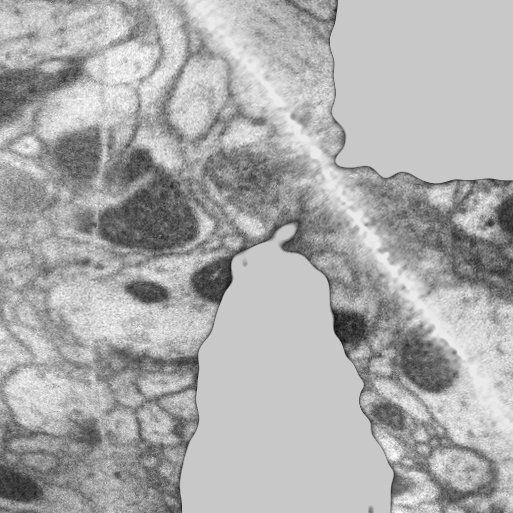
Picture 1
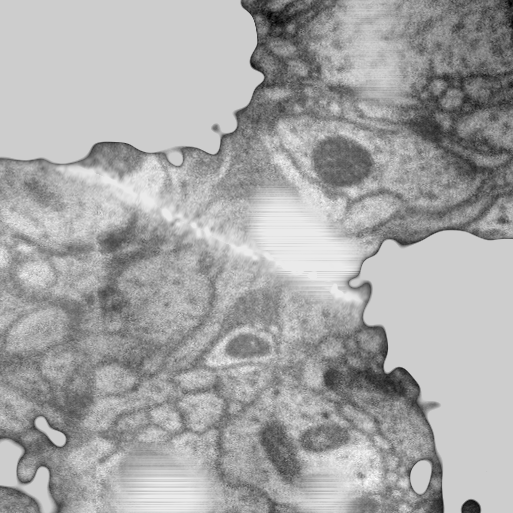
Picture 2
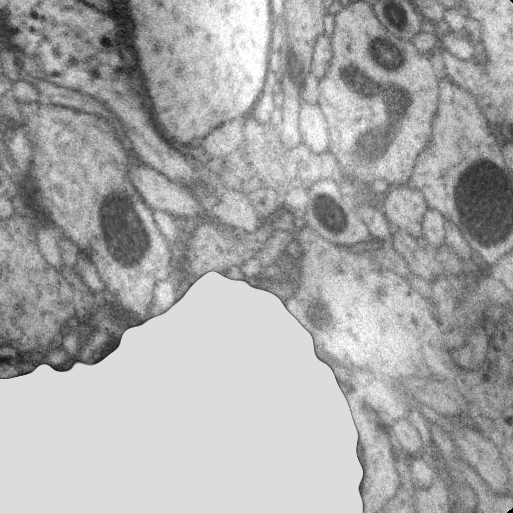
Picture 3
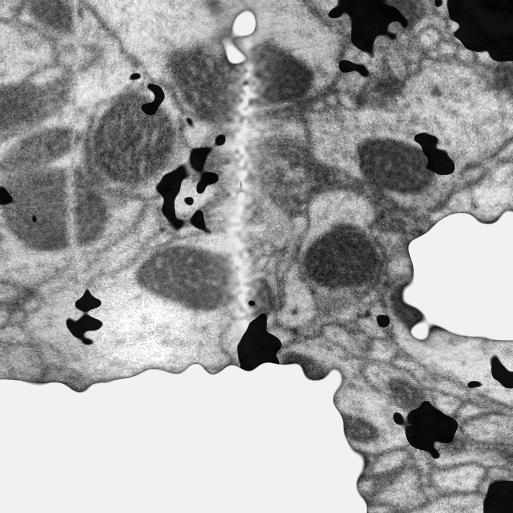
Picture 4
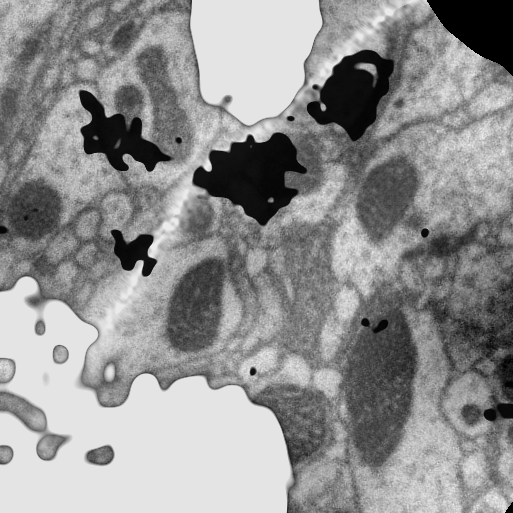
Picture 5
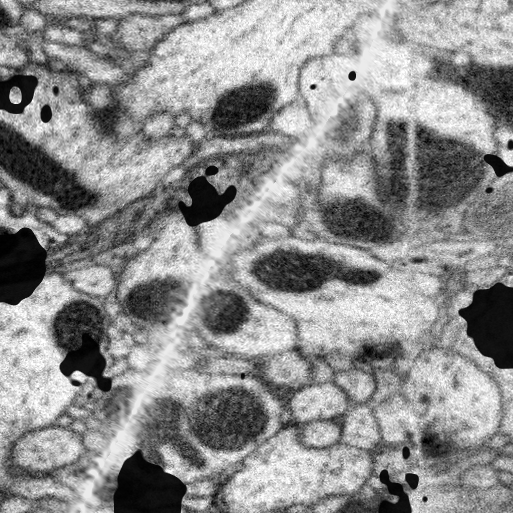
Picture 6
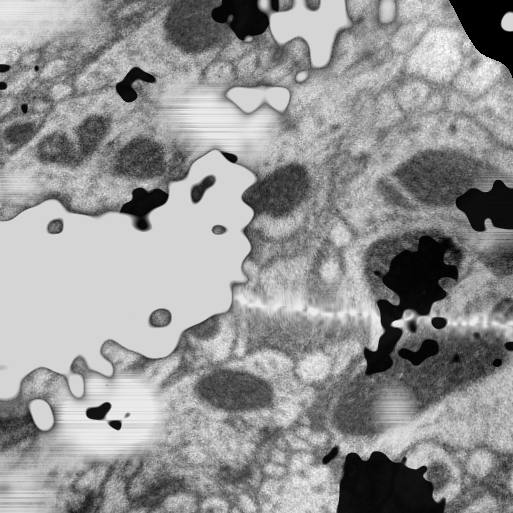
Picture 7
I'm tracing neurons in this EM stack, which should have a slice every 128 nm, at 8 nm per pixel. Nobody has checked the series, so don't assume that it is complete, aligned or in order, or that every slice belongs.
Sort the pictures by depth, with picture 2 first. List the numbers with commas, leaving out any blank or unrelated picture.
2, 3, 7, 5, 4, 6, 1

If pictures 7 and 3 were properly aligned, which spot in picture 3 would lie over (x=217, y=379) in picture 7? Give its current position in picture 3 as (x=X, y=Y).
(x=127, y=194)

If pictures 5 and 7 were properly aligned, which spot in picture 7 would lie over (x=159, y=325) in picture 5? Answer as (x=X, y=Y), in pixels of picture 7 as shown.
(x=290, y=155)

